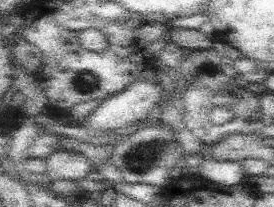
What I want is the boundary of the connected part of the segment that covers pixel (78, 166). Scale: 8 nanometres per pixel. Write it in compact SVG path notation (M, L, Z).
M55 150L46 157L46 173L51 181L73 180L90 177L93 163L83 153L72 150Z

